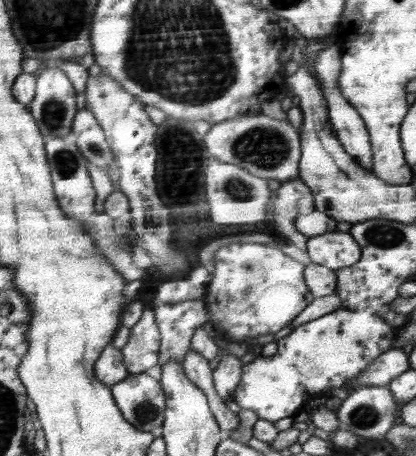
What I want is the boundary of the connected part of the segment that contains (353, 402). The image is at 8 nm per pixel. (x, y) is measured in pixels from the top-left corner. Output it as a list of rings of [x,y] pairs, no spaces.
[[[362,386],[350,390],[336,415],[340,428],[366,439],[381,440],[395,424],[397,404],[389,386]]]

